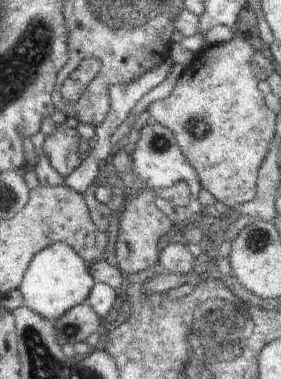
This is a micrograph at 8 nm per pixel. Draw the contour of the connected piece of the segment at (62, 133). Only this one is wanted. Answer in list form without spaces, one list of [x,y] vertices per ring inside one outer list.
[[[66,123],[60,124],[56,126],[54,134],[46,136],[39,151],[44,152],[48,162],[60,176],[67,177],[82,162],[78,150],[80,138],[76,129],[69,127]]]

